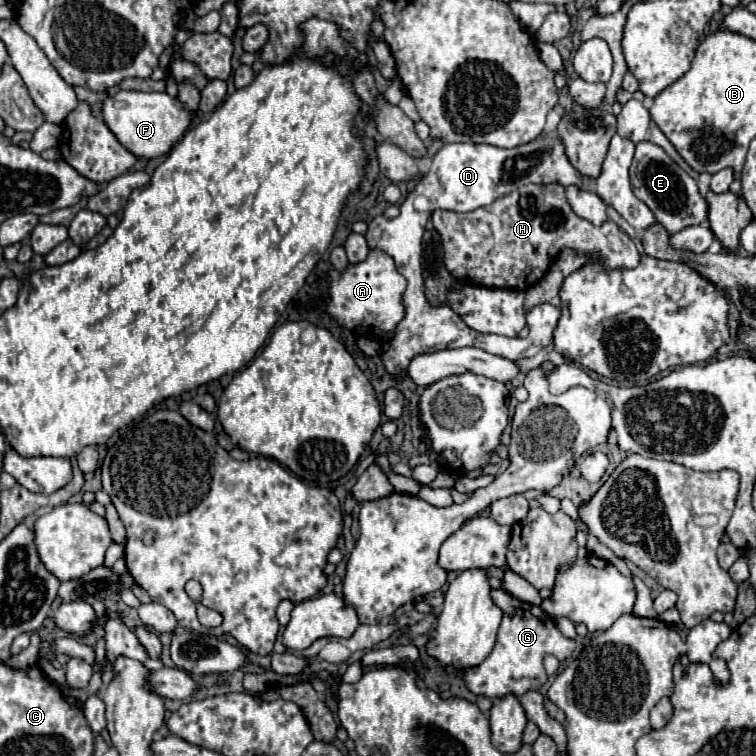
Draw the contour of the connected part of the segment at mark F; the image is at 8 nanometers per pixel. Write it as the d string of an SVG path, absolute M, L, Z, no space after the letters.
M124 92L104 100L102 106L104 122L114 132L118 142L128 148L138 158L158 158L172 150L172 146L182 138L182 134L192 126L194 114L184 108L184 104L166 92Z

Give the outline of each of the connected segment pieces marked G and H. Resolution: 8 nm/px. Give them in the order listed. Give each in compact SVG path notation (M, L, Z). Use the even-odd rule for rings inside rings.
M490 590L490 596L504 612L504 622L498 630L498 640L492 654L476 668L462 672L462 678L470 692L482 694L486 698L502 698L506 694L522 696L528 690L538 690L546 682L544 656L552 654L558 660L568 660L574 652L576 642L568 640L556 628L556 622L544 614L540 606L520 602L504 590Z
M558 182L522 186L490 206L466 214L436 210L432 222L442 236L444 266L456 280L470 286L526 290L546 274L564 246L572 246L582 254L596 250L608 268L634 268L640 262L636 244L612 220L594 226L576 216L566 200L564 186Z

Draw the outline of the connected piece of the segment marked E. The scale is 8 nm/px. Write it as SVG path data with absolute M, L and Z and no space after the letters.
M644 140L636 144L636 154L630 166L630 184L634 194L652 210L656 222L660 222L670 234L676 234L692 224L702 224L708 218L708 204L698 192L694 178L652 142Z

